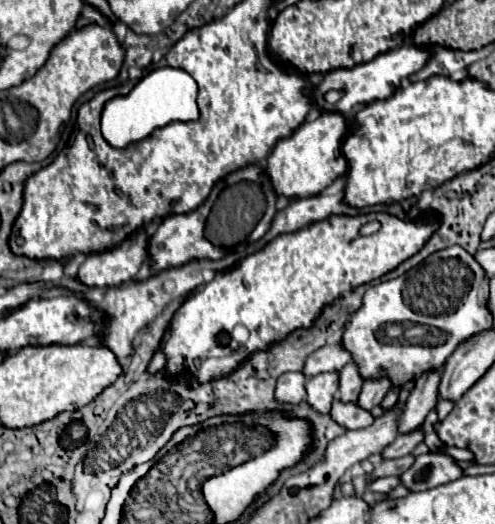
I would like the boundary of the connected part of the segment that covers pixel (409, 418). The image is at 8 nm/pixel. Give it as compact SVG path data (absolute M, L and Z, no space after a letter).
M435 370L433 374L423 374L415 388L411 390L405 408L399 416L399 424L397 424L397 432L399 434L411 434L417 428L421 428L425 416L435 408L437 404L437 386L439 386L439 378L441 372Z

